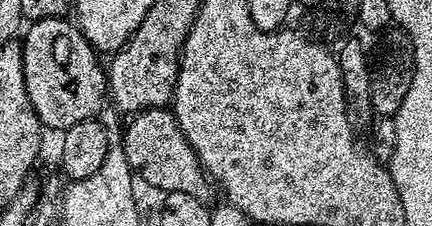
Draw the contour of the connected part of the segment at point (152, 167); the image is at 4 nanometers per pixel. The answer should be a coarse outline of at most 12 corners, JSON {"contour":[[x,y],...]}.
{"contour":[[167,107],[122,128],[133,173],[160,194],[210,180]]}

